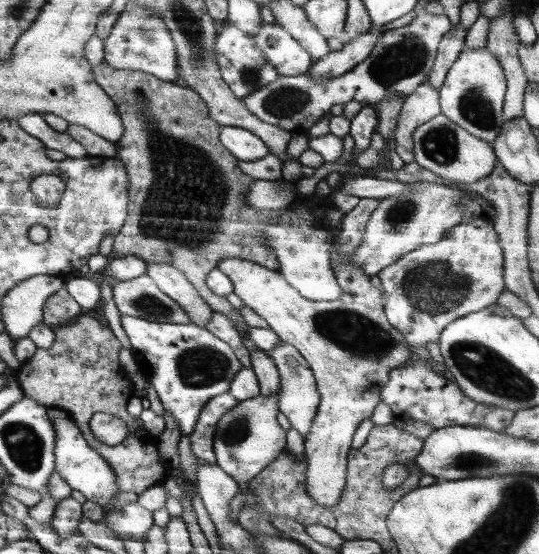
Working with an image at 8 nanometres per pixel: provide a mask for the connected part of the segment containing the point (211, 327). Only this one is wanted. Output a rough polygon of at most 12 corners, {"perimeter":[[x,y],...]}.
{"perimeter":[[212,309],[204,328],[229,344],[244,368],[252,368],[231,319]]}

